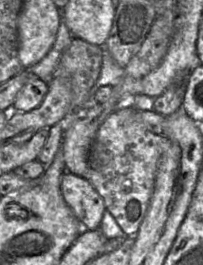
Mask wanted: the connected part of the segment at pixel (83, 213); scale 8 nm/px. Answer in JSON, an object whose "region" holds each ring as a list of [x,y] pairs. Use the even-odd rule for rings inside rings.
{"region":[[[65,171],[60,180],[65,202],[79,220],[83,229],[99,229],[105,204],[103,198],[84,177]]]}

